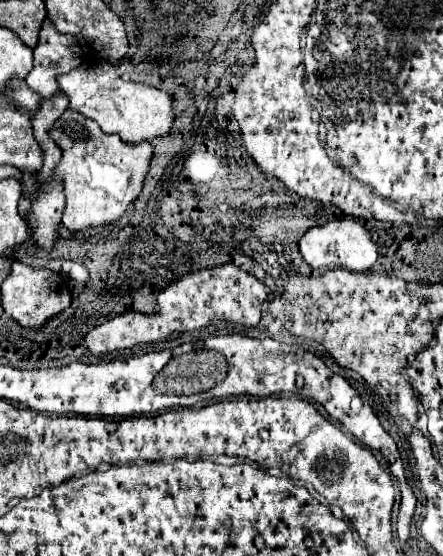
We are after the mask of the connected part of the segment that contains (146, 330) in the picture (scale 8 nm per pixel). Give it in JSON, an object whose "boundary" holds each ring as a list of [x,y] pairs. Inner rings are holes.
{"boundary":[[[234,264],[198,270],[194,274],[180,278],[178,282],[170,284],[166,290],[158,294],[156,314],[146,316],[146,314],[126,312],[114,320],[108,320],[84,336],[84,346],[92,354],[98,354],[98,352],[112,352],[118,348],[132,348],[136,344],[156,342],[172,332],[192,332],[202,326],[218,324],[218,322],[254,327],[260,322],[262,304],[274,298],[270,294],[272,290],[264,282],[260,282],[258,278],[240,270]]]}

